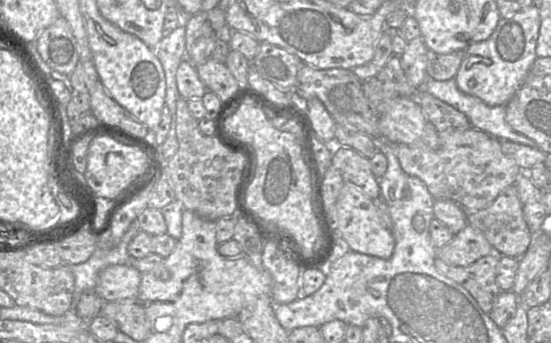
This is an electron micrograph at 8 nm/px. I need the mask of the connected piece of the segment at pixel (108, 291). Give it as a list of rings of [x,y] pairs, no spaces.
[[[114,264],[99,273],[96,294],[104,301],[135,300],[142,273],[132,265]]]

